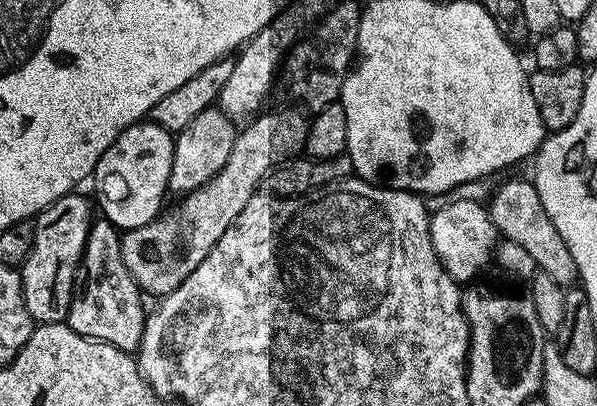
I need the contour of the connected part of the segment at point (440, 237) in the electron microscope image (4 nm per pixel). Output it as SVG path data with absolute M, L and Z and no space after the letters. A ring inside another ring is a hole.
M456 201L456 203L436 210L430 216L429 230L435 255L453 280L469 283L485 264L492 262L499 244L499 234L489 217L488 208L480 201Z

